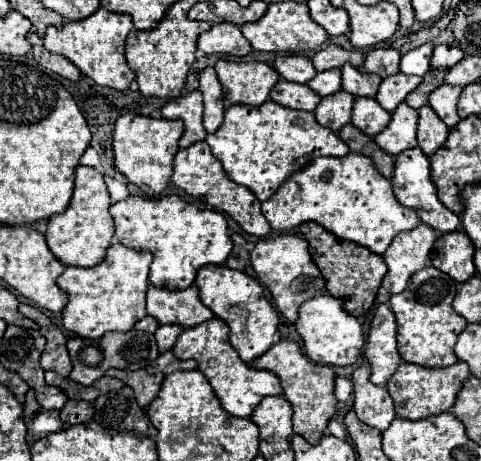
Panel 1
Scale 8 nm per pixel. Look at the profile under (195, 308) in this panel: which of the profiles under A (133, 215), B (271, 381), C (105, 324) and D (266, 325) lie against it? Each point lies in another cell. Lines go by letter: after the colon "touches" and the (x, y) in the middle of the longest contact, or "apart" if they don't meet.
A: touches (169, 290)
B: touches (199, 324)
C: touches (145, 299)
D: touches (201, 300)

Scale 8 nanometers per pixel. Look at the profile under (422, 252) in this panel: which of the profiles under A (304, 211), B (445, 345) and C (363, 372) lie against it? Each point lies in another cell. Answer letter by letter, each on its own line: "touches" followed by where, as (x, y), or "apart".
A: touches (400, 232)
B: touches (410, 279)
C: apart

